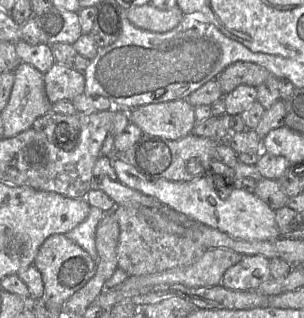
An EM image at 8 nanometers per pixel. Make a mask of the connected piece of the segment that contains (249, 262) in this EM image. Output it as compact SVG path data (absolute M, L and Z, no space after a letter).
M247 255L224 273L220 285L232 291L255 291L270 278L269 259Z

